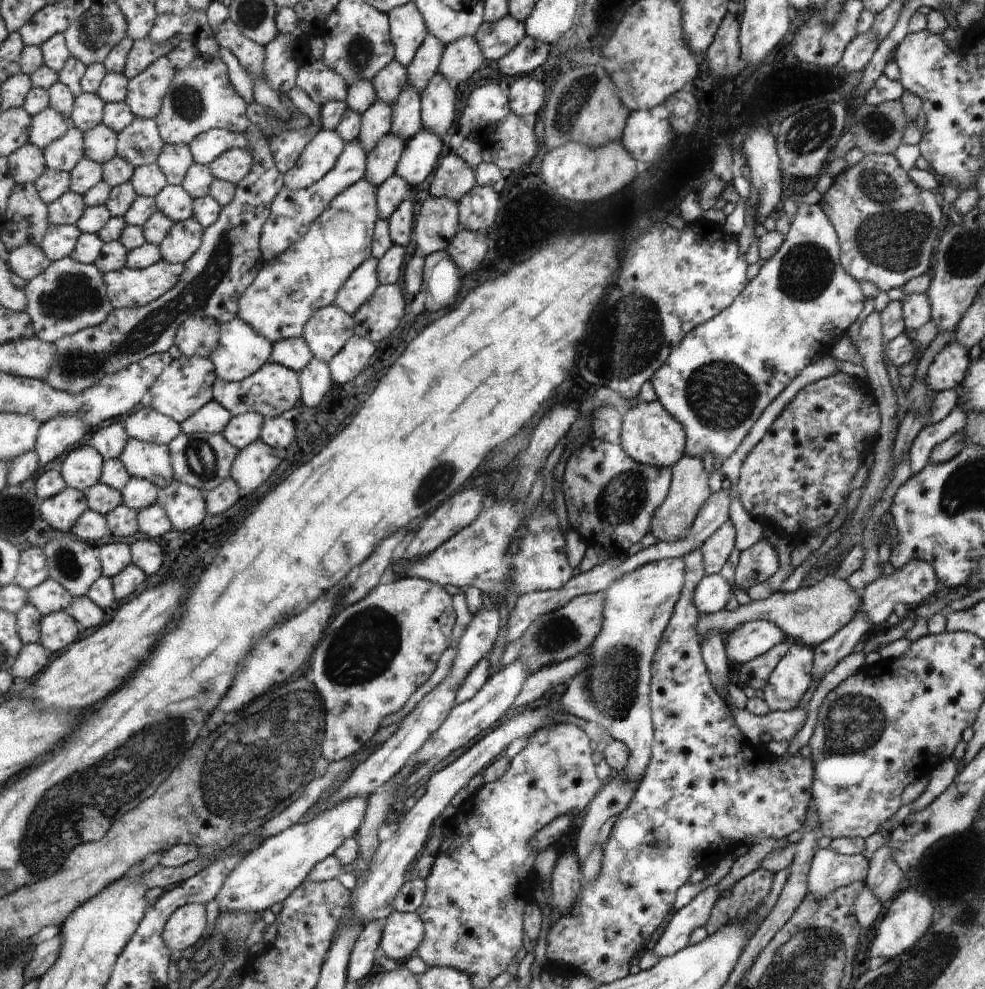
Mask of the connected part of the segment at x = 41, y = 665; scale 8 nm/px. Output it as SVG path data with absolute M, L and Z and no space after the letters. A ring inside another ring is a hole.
M40 643L27 644L22 649L21 655L14 663L12 674L18 678L32 680L34 676L42 674L52 663L50 652Z

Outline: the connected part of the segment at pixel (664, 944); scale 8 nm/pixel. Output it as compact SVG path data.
M718 884L710 885L699 892L686 906L675 912L652 952L659 958L667 957L688 946L692 932L708 922L717 904L719 899L717 886Z

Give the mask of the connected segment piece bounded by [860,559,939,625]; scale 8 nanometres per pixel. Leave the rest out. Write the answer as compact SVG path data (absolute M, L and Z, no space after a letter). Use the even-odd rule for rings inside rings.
M914 559L904 568L895 571L892 577L886 578L882 575L875 581L868 582L862 589L860 608L871 625L882 624L892 614L894 606L899 602L905 604L909 610L910 607L918 607L920 602L924 602L936 590L936 586L939 586L936 575L931 564L920 559Z

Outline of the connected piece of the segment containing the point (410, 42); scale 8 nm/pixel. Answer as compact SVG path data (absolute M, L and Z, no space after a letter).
M414 2L395 7L387 13L390 35L395 47L395 58L404 68L410 66L427 31L424 18Z

